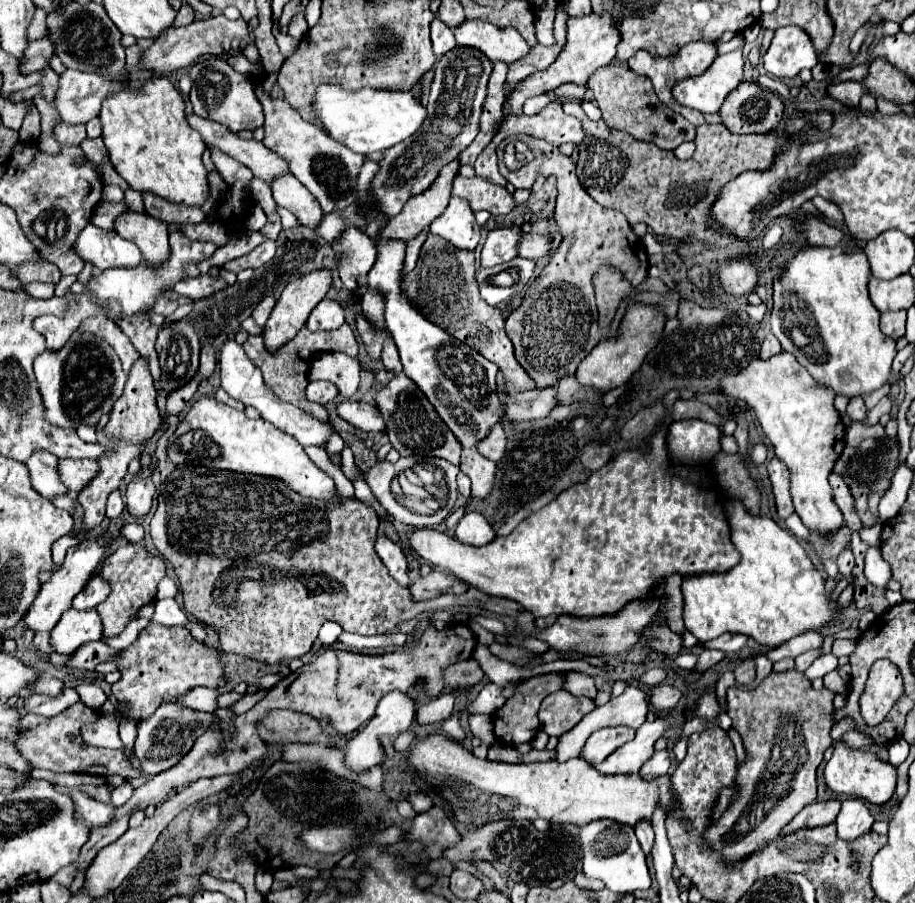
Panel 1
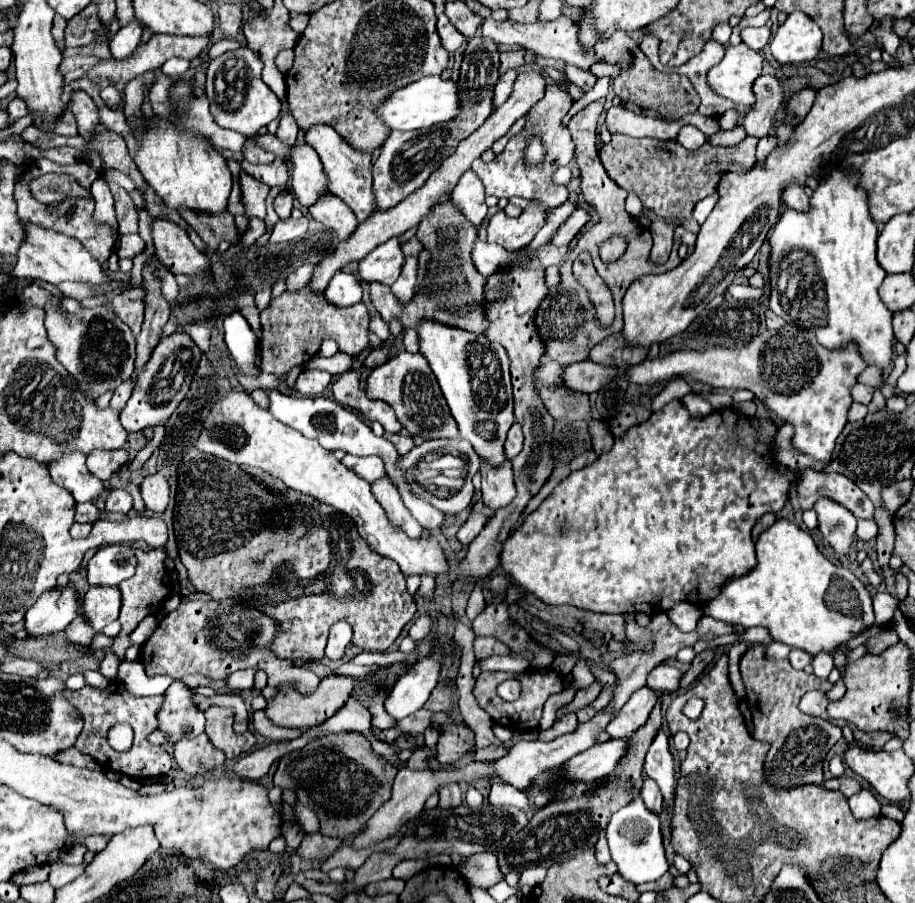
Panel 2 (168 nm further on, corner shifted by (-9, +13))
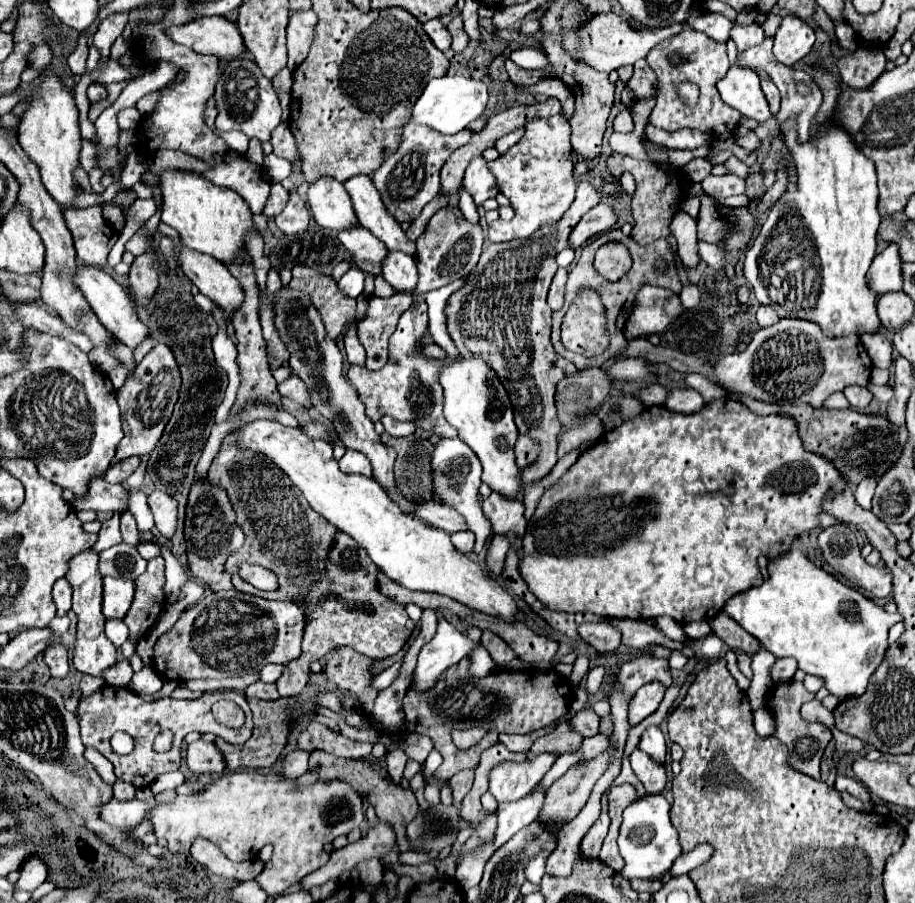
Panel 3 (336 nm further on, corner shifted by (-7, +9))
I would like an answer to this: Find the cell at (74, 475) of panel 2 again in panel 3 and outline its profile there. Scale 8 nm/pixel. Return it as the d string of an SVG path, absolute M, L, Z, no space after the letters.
M94 477L88 483L88 489L84 497L74 497L74 509L76 511L126 511L128 505L128 493L122 485L106 483L102 477Z

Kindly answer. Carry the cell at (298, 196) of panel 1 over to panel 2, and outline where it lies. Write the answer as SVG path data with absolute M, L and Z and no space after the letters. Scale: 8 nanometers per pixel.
M330 193L324 195L324 197L320 197L316 205L308 207L308 211L310 211L310 215L312 215L316 221L320 221L320 223L324 223L326 227L334 229L340 241L350 239L350 235L352 235L352 233L356 231L356 227L358 227L358 219L356 219L354 213L350 211L350 207L346 207L344 201L340 201L338 197L334 197L334 195L330 195Z

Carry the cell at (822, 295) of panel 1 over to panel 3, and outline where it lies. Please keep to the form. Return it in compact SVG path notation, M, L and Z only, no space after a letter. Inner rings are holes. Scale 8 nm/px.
M798 63L798 67L806 69L816 79L824 93L824 103L814 117L808 143L798 145L796 133L784 131L784 143L798 171L798 191L786 193L770 209L770 215L760 227L760 235L746 253L744 277L756 299L762 305L772 307L778 317L816 321L826 337L878 333L880 319L876 313L876 295L866 283L868 267L876 255L876 233L880 225L880 215L876 211L878 187L874 163L854 147L844 129L830 125L832 109L840 93L838 79L824 71L812 71L804 63ZM788 213L796 213L796 221L804 225L804 229L800 229L800 241L804 241L804 245L796 249L796 253L804 257L804 269L796 269L792 275L794 287L788 285L788 289L776 293L776 289L764 285L764 273L768 273L768 257L764 257L764 249L772 249L772 233L776 233L780 217L788 217Z

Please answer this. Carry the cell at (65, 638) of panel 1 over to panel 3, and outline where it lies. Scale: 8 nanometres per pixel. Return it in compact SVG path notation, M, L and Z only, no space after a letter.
M104 577L104 595L102 595L102 613L106 619L122 619L132 605L134 581Z

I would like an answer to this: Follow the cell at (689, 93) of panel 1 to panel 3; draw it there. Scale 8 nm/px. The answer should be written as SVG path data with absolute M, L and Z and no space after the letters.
M736 61L728 69L728 73L716 83L716 87L720 91L722 101L738 109L742 115L756 121L766 121L770 117L768 101L760 89L760 79L756 71L744 69Z

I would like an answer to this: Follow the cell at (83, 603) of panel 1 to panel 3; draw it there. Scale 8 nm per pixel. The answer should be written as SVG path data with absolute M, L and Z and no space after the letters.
M120 543L100 553L98 571L102 577L136 579L140 573L146 571L146 561L140 557L134 545Z

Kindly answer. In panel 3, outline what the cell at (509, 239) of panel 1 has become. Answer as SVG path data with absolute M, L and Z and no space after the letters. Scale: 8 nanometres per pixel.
M552 115L546 119L534 117L526 125L524 137L496 161L490 161L488 169L492 169L492 175L498 181L498 191L510 199L510 205L516 213L512 221L496 219L488 225L488 239L492 243L526 239L536 229L560 221L560 217L572 205L578 187L572 177L574 163L568 119L562 115Z

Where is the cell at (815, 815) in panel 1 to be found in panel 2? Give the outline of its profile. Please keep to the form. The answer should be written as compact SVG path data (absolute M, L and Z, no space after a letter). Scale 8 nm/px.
M850 775L834 777L834 779L830 779L830 781L824 781L824 787L826 787L826 789L840 791L840 793L842 793L842 795L846 795L846 797L850 797L850 795L854 795L854 793L858 793L858 791L862 789L860 781L858 781L858 779L854 779L854 777L850 777Z

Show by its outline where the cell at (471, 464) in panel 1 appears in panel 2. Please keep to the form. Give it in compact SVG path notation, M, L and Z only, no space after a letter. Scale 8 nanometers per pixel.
M510 461L502 465L502 469L490 469L490 465L482 463L482 501L490 509L506 507L516 497L516 487L512 479L512 467Z

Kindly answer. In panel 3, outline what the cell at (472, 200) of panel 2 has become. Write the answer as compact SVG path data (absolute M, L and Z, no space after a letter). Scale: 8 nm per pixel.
M482 155L470 161L470 165L468 165L466 173L464 173L462 187L472 195L472 199L474 199L476 205L482 205L486 199L498 195L496 179L494 179L494 175L488 171L486 159L484 159Z

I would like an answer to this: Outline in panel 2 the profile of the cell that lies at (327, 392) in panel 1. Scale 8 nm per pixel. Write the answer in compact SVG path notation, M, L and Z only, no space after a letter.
M306 369L298 375L296 379L296 391L304 397L312 397L312 395L320 395L328 385L332 383L332 375L320 369Z

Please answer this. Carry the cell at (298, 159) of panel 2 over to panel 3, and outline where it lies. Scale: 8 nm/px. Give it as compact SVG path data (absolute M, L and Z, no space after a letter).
M320 177L308 185L306 201L316 223L324 229L342 231L358 225L344 185L332 177Z

